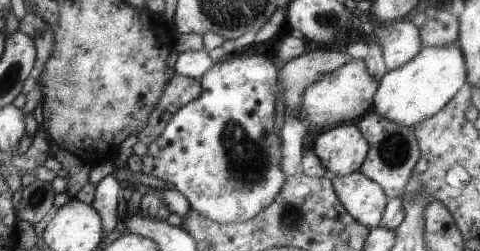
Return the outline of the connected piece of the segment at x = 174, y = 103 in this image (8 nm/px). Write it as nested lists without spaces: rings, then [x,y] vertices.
[[[175,75],[170,84],[166,86],[166,92],[150,116],[148,126],[139,133],[139,140],[150,145],[168,126],[168,122],[178,114],[180,108],[187,106],[190,102],[197,100],[203,92],[200,79],[192,79],[183,75]]]

